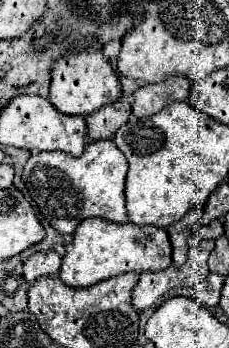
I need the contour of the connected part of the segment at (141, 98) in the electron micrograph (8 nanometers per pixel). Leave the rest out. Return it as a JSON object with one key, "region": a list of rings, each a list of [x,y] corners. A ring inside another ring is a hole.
{"region":[[[165,77],[159,83],[147,83],[139,87],[133,93],[133,115],[135,117],[149,117],[159,113],[165,105],[173,101],[183,101],[187,99],[191,89],[189,77]]]}

